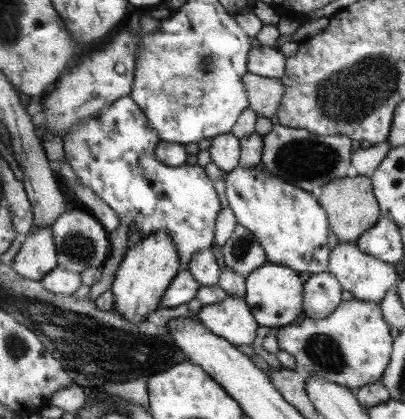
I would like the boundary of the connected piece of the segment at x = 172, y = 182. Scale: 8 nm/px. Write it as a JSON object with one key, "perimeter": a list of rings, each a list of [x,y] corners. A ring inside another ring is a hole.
{"perimeter":[[[129,95],[100,109],[96,117],[86,117],[72,125],[62,137],[65,161],[82,185],[92,189],[114,211],[118,223],[137,227],[140,239],[166,230],[185,268],[196,252],[212,245],[220,198],[216,197],[213,182],[197,164],[175,167],[158,161],[155,149],[159,140],[147,116]]]}

